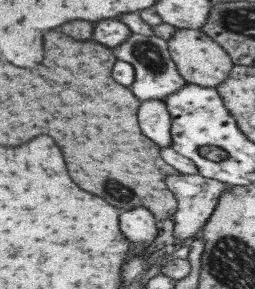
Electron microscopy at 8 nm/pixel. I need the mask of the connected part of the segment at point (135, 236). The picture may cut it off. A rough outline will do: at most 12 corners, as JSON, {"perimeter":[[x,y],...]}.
{"perimeter":[[146,207],[121,213],[127,240],[149,247],[158,235],[156,219]]}

